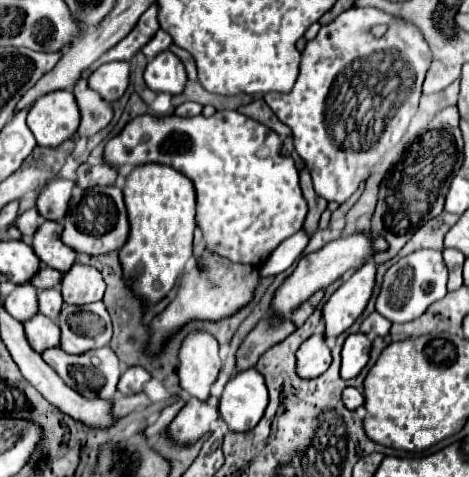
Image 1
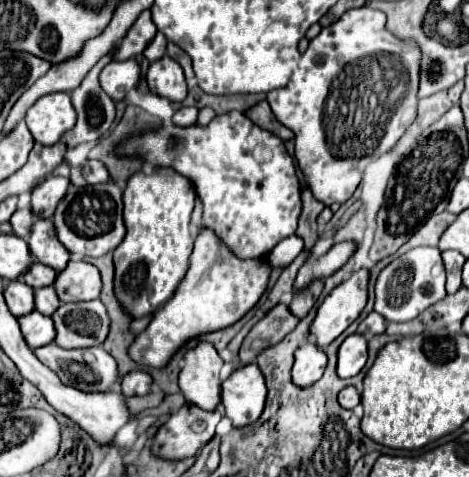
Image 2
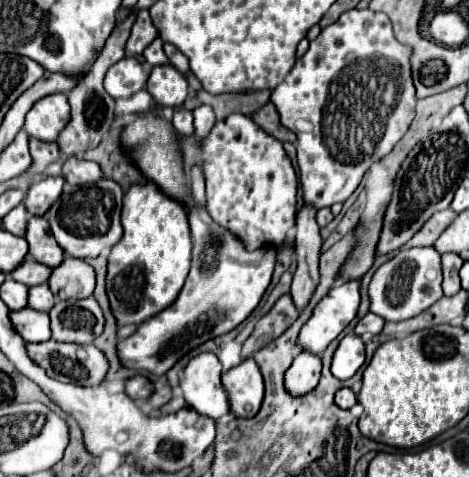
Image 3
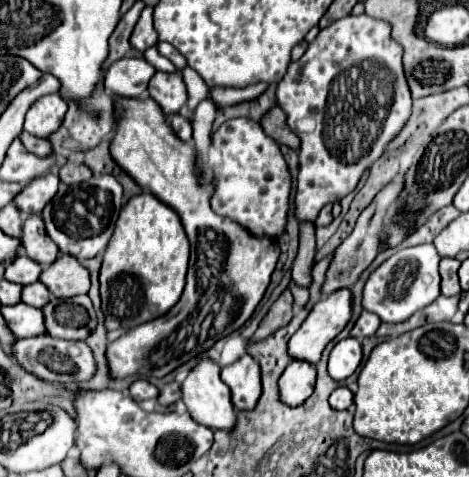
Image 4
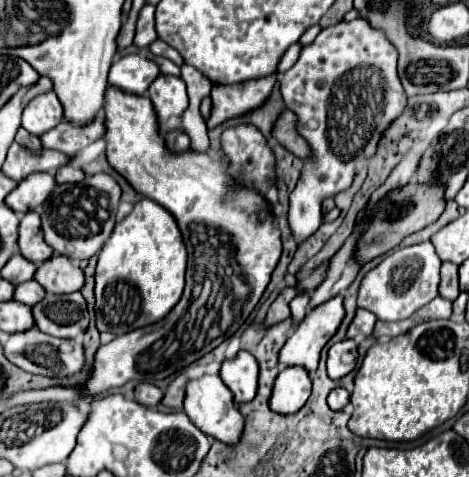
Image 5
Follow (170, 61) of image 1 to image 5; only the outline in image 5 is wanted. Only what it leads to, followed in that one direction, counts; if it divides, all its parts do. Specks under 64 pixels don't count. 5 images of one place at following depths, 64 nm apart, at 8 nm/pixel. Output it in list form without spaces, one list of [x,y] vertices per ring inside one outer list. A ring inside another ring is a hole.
[[[158,76],[148,88],[148,96],[154,104],[160,124],[168,122],[174,116],[182,116],[182,112],[188,108],[186,84],[176,76]]]

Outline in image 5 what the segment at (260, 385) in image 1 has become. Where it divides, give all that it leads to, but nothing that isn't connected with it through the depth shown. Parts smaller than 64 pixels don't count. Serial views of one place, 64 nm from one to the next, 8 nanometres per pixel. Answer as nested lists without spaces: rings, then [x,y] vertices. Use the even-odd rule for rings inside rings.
[[[240,350],[236,358],[222,362],[220,378],[230,388],[236,404],[252,400],[252,396],[256,396],[256,380],[258,380],[256,358],[250,352]]]

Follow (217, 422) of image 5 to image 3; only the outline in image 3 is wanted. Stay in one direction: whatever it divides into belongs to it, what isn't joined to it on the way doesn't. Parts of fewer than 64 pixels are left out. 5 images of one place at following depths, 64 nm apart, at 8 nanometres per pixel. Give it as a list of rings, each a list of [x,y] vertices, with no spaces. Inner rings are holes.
[[[204,352],[188,362],[184,370],[184,382],[180,384],[186,404],[194,408],[200,416],[208,416],[216,422],[230,412],[220,374],[220,360],[214,354]]]

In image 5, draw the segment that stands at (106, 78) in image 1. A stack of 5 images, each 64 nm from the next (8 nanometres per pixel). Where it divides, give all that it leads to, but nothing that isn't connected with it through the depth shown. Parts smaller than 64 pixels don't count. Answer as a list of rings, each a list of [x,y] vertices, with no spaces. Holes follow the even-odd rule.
[[[128,54],[122,58],[116,58],[110,66],[108,84],[132,92],[132,94],[144,94],[148,86],[160,76],[160,68],[154,60],[142,56],[142,54]]]

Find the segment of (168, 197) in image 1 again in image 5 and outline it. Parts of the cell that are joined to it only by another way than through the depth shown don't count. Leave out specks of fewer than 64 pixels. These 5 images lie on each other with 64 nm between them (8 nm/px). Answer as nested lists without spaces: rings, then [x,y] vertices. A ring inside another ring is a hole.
[[[140,200],[140,202],[134,206],[134,210],[132,210],[122,222],[118,222],[118,226],[114,228],[110,240],[104,244],[104,248],[102,248],[102,252],[100,252],[100,258],[98,258],[98,266],[96,266],[96,286],[94,286],[94,298],[96,298],[96,302],[94,302],[94,322],[96,322],[98,332],[112,332],[112,334],[120,336],[120,334],[126,334],[126,332],[132,332],[132,330],[136,330],[136,328],[144,328],[144,326],[148,326],[148,324],[154,324],[154,322],[162,320],[162,318],[176,306],[176,302],[178,302],[180,296],[182,296],[182,290],[184,290],[185,286],[186,260],[188,260],[186,247],[184,242],[180,240],[180,230],[176,228],[174,216],[170,216],[168,212],[164,212],[158,204],[150,204],[150,200]]]

